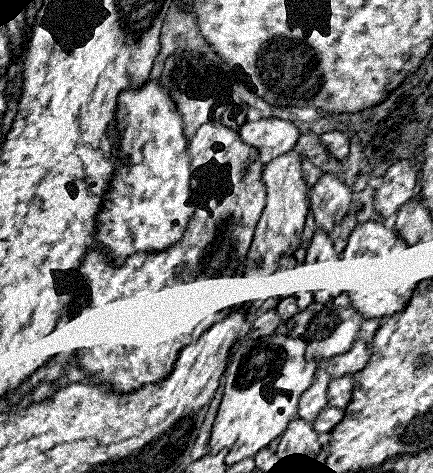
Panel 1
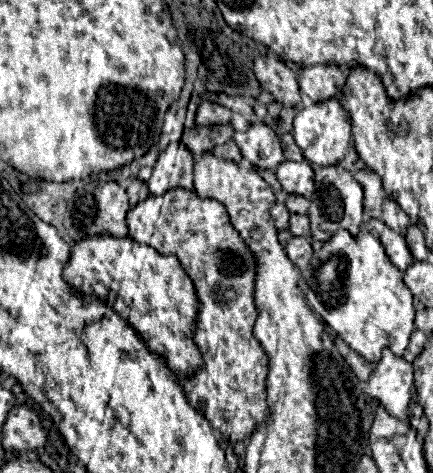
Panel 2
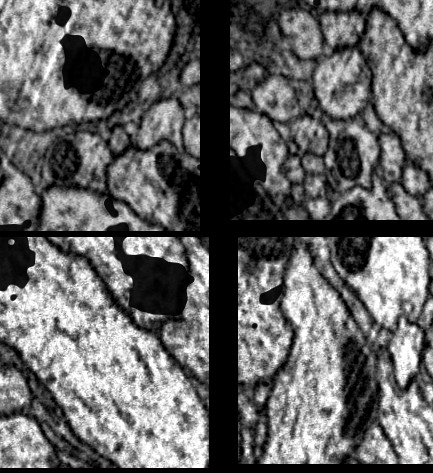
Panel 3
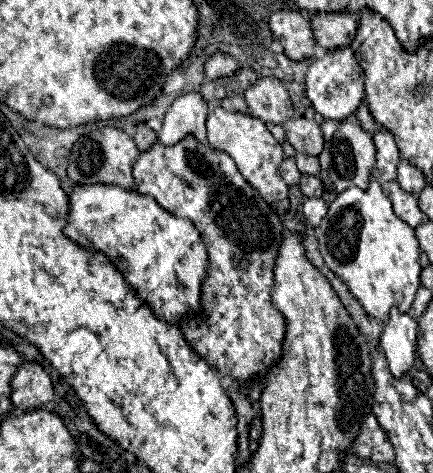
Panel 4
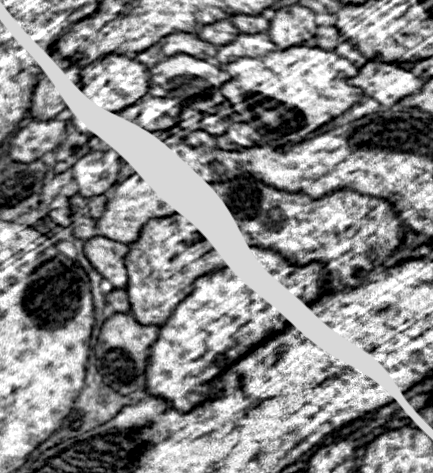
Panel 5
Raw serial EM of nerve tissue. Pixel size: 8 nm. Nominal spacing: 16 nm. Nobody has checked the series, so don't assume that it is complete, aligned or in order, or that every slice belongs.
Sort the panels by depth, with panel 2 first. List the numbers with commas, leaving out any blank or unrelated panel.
2, 5, 1, 4, 3

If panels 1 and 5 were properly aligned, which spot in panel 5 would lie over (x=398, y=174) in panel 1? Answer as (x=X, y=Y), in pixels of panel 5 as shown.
(x=26, y=149)

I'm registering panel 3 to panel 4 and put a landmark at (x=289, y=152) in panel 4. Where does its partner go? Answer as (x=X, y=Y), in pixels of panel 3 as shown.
(x=294, y=152)

